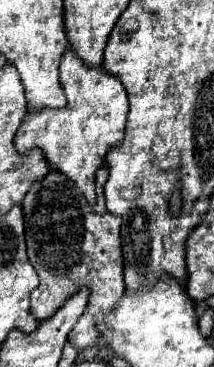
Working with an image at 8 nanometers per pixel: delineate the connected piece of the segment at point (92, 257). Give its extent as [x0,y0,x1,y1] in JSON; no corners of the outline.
[23,168,125,348]

